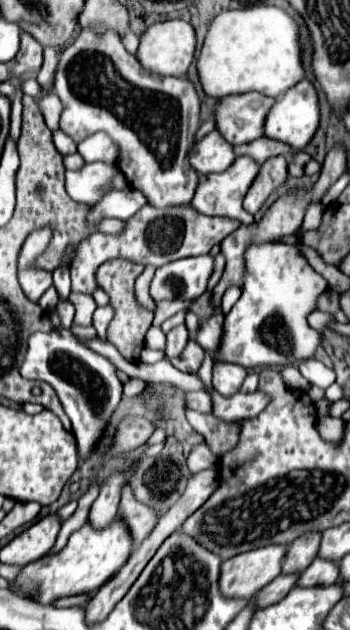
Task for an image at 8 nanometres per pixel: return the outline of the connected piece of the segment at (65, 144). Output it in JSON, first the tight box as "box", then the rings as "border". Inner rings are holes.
{"box":[52,128,76,154],"border":[[[60,128],[52,130],[52,138],[54,138],[56,148],[58,148],[62,154],[72,154],[72,152],[76,152],[76,142],[74,142],[68,134],[64,134]]]}

